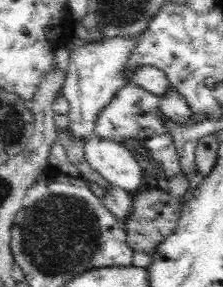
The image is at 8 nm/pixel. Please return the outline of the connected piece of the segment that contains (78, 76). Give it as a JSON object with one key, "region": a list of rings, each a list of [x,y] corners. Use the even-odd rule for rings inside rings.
{"region":[[[113,39],[104,43],[91,43],[81,46],[74,44],[69,50],[69,64],[66,79],[62,88],[62,96],[69,103],[67,112],[68,125],[65,130],[73,143],[85,144],[94,134],[99,113],[121,88],[117,79],[117,70],[123,66],[129,50],[133,48],[135,39]]]}

